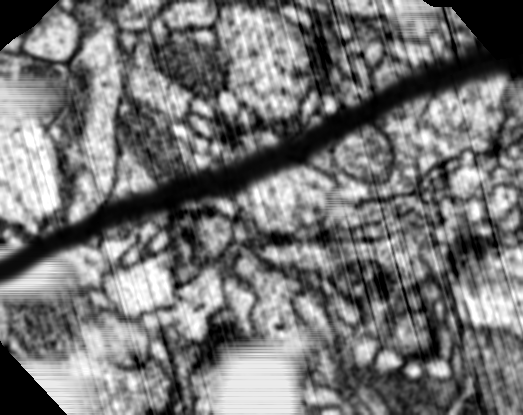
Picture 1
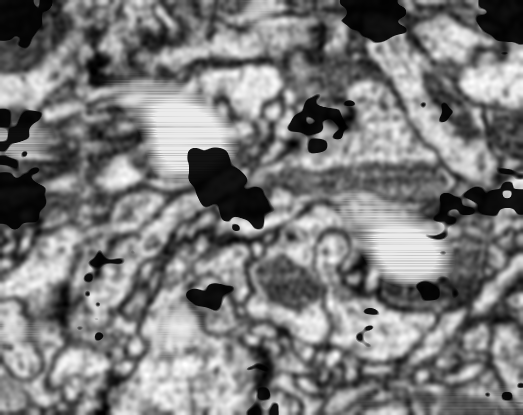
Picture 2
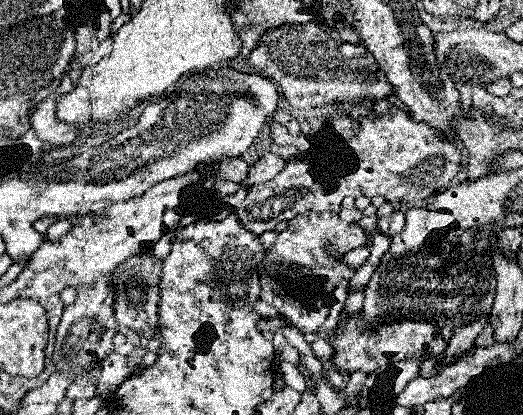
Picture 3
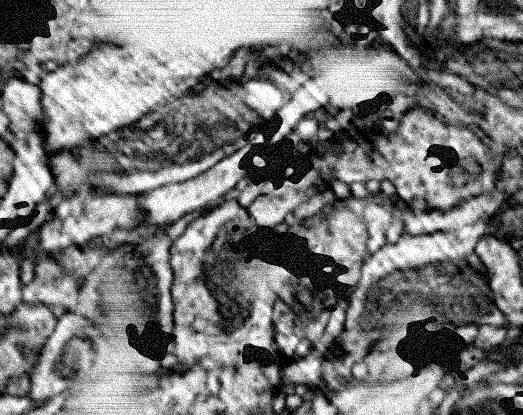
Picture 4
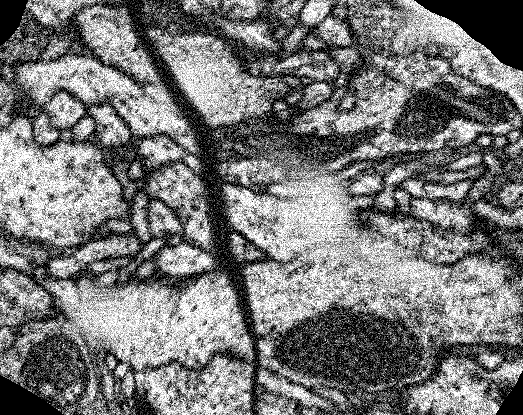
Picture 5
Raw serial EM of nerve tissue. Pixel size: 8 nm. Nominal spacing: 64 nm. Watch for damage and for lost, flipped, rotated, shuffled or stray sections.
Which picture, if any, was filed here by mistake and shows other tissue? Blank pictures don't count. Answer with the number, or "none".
5

